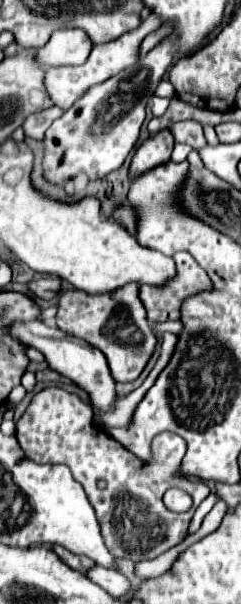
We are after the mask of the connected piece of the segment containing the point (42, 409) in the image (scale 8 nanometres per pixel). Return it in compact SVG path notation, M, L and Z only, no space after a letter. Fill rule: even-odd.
M48 387L40 393L34 395L32 403L28 405L26 413L22 415L22 419L16 423L16 439L20 443L20 447L24 449L24 453L28 455L28 459L32 459L34 463L62 463L62 465L68 465L74 479L84 487L92 507L96 509L96 517L100 519L100 525L102 525L102 533L104 533L104 541L108 545L108 549L118 557L118 559L124 559L124 557L132 557L134 561L144 561L144 559L154 559L158 557L160 553L168 551L170 547L178 545L186 535L188 535L188 525L190 525L190 519L196 511L196 507L210 495L210 489L204 481L192 481L192 479L184 479L184 477L176 477L176 471L180 467L180 461L186 453L186 443L180 435L176 433L160 433L156 435L154 443L152 443L152 453L154 453L154 459L150 463L142 461L132 455L128 449L124 449L116 439L108 439L106 433L102 433L98 427L92 425L92 407L88 403L82 403L78 395L74 393L68 393L64 389L58 389L58 387ZM98 479L104 479L108 481L106 489L98 489L96 487L96 481ZM170 487L178 487L182 491L186 491L194 503L192 507L186 511L186 513L172 513L164 507L162 503L162 495L170 489ZM116 511L122 511L122 517L118 519L116 517Z

